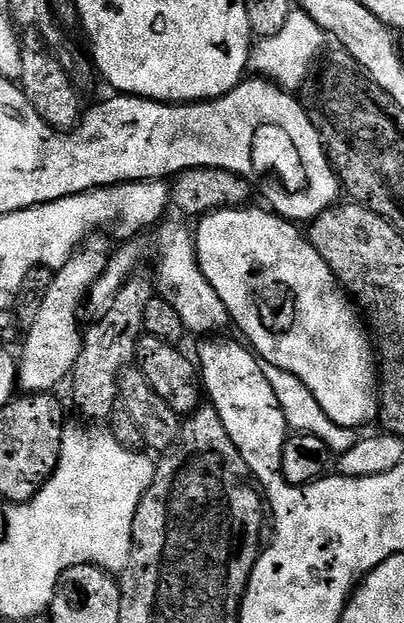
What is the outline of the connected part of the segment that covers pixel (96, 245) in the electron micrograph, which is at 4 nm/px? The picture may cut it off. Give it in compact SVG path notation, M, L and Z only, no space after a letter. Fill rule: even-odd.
M103 235L89 236L53 275L46 290L46 298L42 298L42 306L38 314L34 314L34 322L27 325L18 348L20 356L18 352L16 370L16 382L21 393L52 392L63 380L65 383L71 377L72 367L74 362L78 362L84 341L82 324L80 328L80 307L85 307L92 283L104 273L108 265L110 247L100 236Z

